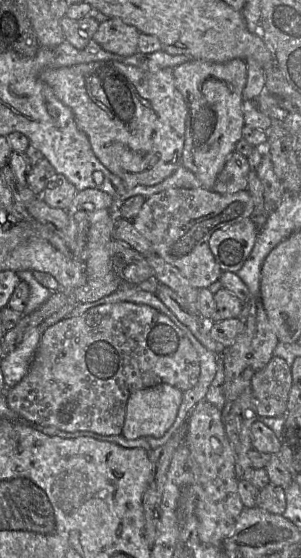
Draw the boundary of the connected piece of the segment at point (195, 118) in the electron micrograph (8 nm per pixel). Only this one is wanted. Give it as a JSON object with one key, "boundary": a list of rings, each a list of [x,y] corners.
{"boundary":[[[188,59],[172,73],[188,110],[178,165],[193,174],[200,188],[211,190],[227,156],[242,139],[241,92],[246,83],[246,65],[241,59],[225,63]]]}

